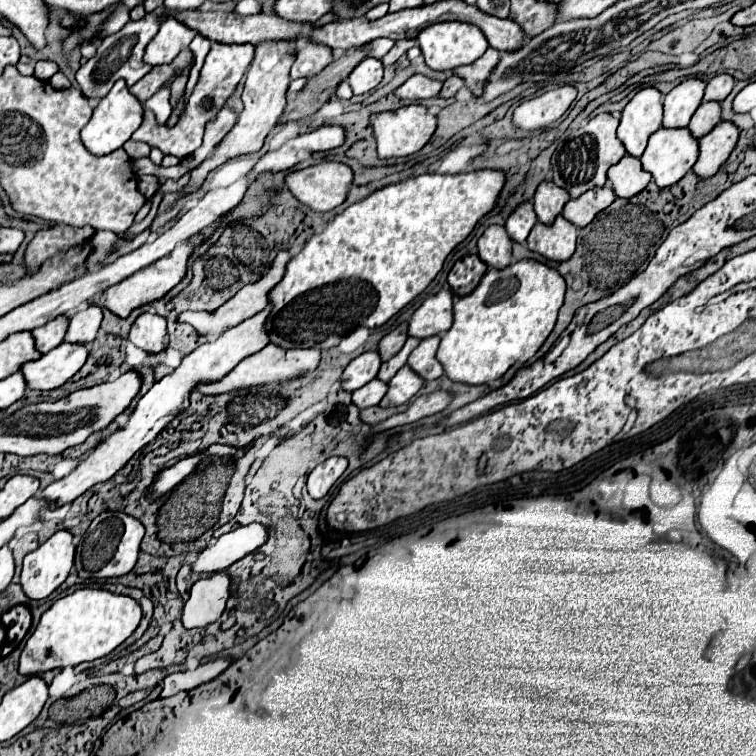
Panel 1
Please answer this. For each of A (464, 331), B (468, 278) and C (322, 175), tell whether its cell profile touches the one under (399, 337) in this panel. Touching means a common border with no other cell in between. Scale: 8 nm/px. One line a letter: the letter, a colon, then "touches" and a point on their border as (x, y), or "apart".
A: apart
B: apart
C: apart

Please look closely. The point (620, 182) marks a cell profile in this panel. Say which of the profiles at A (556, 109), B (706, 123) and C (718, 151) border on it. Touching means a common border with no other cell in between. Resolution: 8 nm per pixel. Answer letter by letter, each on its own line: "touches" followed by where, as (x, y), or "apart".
A: apart
B: apart
C: apart

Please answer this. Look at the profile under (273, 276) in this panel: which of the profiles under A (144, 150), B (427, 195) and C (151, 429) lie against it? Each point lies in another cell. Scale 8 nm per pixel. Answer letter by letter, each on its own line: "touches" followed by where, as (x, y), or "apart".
A: apart
B: touches (281, 280)
C: touches (238, 323)

